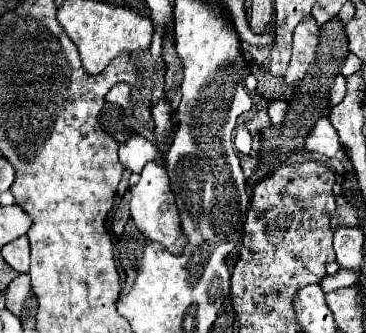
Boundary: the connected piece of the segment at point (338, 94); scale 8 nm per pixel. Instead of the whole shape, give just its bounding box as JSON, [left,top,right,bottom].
[328,76,346,106]

